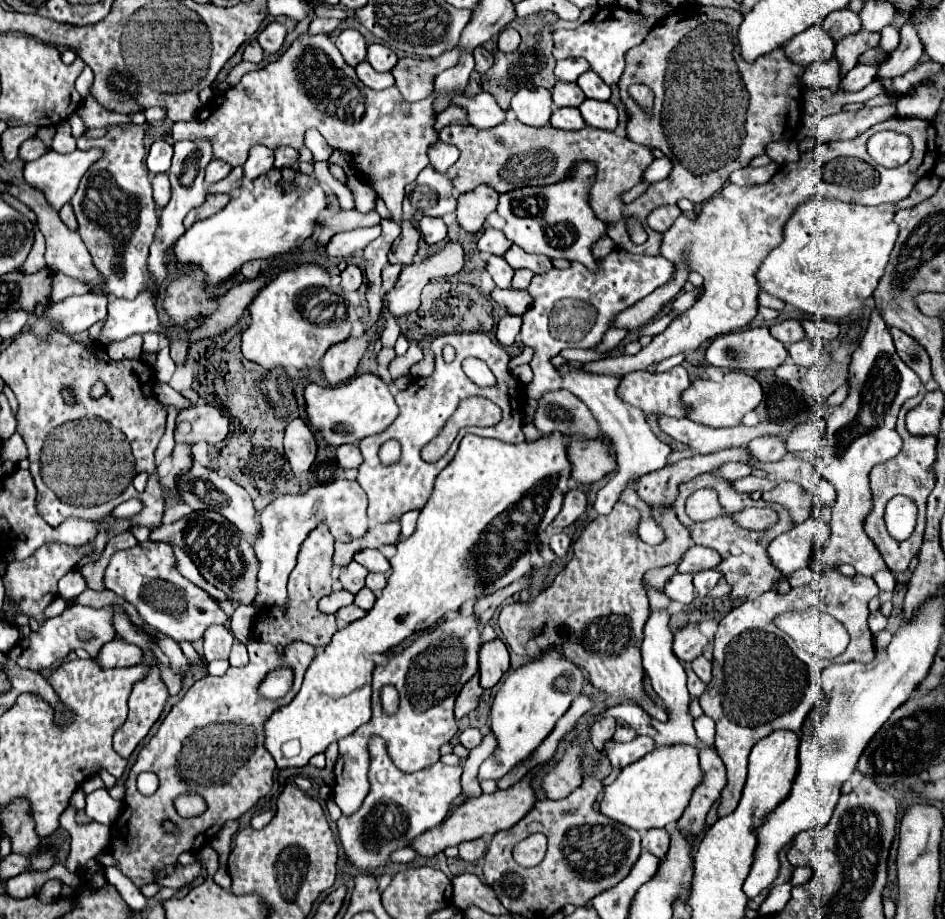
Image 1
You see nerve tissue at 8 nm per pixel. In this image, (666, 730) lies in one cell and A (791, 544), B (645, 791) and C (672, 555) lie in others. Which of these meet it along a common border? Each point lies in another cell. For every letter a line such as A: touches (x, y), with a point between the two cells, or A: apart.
A: apart
B: touches (678, 743)
C: touches (642, 640)

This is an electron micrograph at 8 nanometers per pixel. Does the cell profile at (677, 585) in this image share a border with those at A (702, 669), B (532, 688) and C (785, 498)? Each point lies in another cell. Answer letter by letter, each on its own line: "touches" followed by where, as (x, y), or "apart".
A: apart
B: apart
C: apart

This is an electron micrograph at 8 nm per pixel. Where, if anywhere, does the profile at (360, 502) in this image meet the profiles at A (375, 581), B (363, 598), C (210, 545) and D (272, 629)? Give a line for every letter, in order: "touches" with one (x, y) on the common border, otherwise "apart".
A: apart
B: apart
C: touches (257, 572)
D: touches (295, 565)

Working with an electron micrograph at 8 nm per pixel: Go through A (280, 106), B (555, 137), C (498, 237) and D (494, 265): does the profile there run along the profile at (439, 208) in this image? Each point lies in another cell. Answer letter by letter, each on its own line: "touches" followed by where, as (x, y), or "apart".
A: touches (406, 186)
B: touches (452, 183)
C: apart
D: apart

